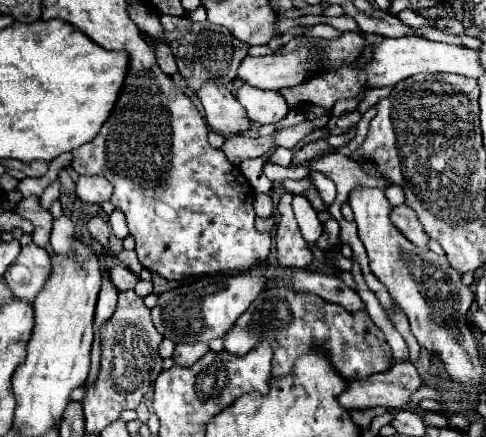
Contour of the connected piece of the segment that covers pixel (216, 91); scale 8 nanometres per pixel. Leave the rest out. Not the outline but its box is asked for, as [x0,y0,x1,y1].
[196,82,250,134]

